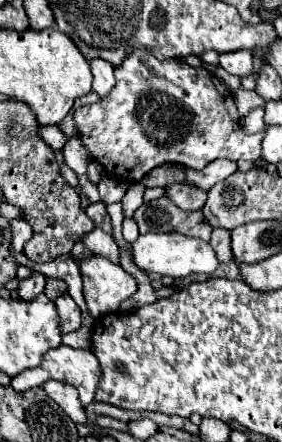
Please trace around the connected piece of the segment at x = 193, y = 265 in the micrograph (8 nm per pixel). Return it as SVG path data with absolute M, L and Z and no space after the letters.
M145 233L139 235L139 239L133 243L133 257L139 269L143 271L155 271L159 275L169 275L169 277L187 277L191 273L205 273L211 275L219 261L215 257L215 251L211 249L209 243L189 237L183 233Z

